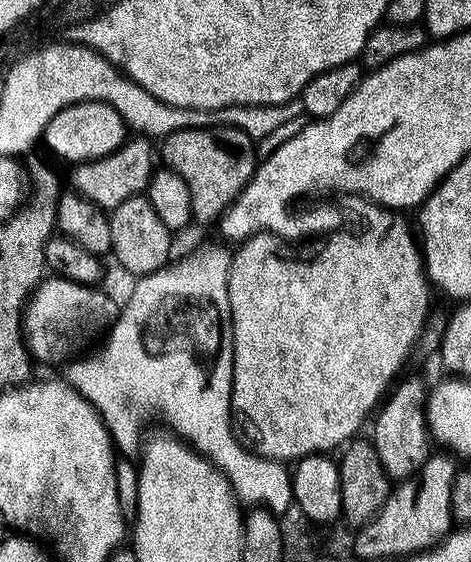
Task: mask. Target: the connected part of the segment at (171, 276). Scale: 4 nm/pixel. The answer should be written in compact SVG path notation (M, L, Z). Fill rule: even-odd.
M212 246L175 262L163 270L143 275L137 281L140 283L133 288L128 303L125 301L121 305L120 315L107 331L108 343L101 348L100 355L69 361L63 367L63 381L98 411L113 443L119 449L121 446L125 455L141 453L140 425L144 418L151 414L164 414L165 420L173 426L169 427L179 437L185 439L193 450L207 456L225 474L237 502L281 516L293 503L289 467L272 458L263 458L261 454L253 454L234 429L232 374L228 370L228 358L234 358L232 317L230 306L224 306L232 254L220 246ZM168 294L208 294L208 298L216 298L216 302L220 302L220 314L224 314L224 350L220 350L220 362L216 362L212 378L208 378L192 358L184 358L184 354L176 354L176 358L148 358L148 354L140 350L140 326L144 326L144 318L152 314L152 306L156 306L160 298L168 298Z

